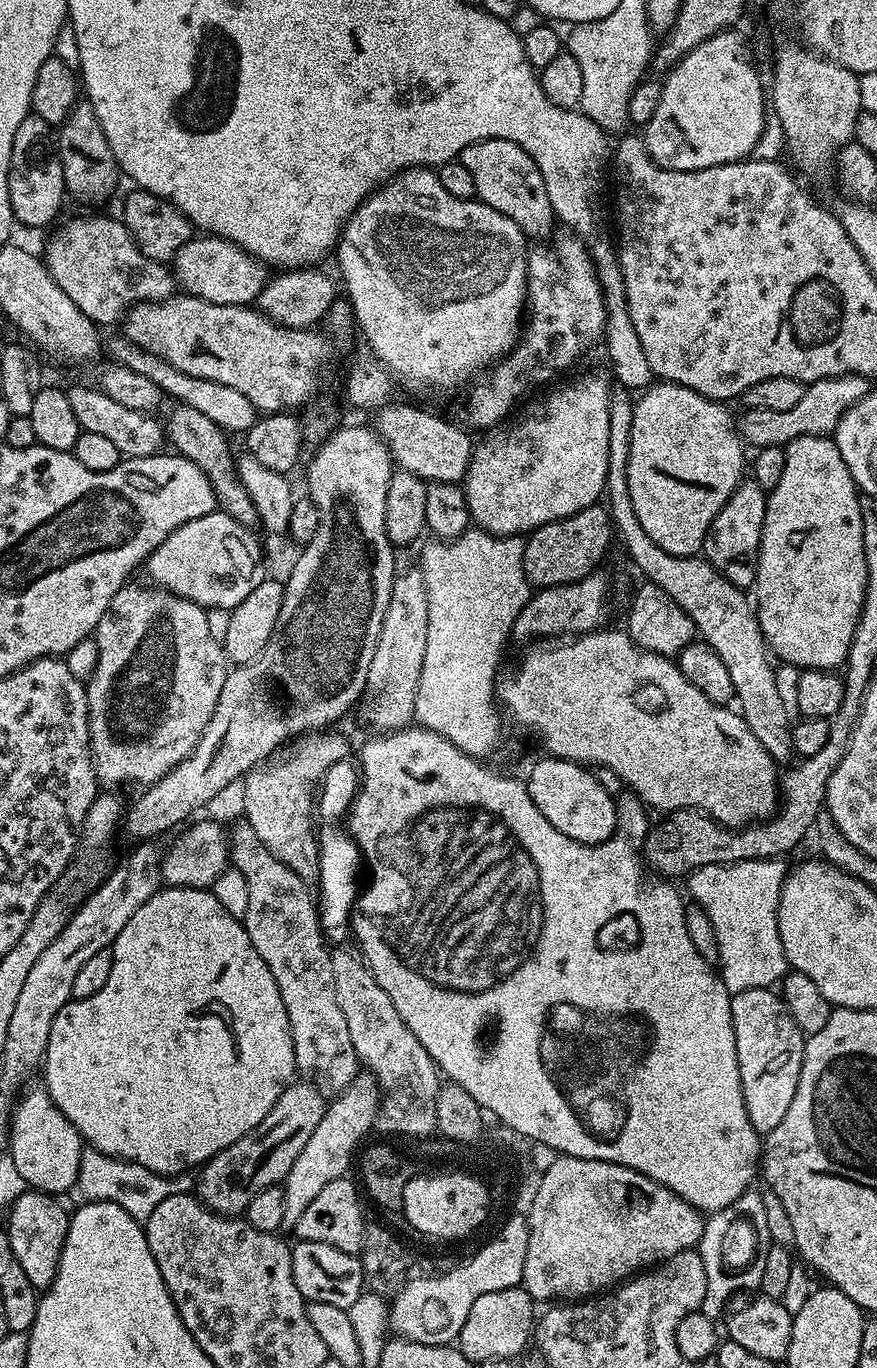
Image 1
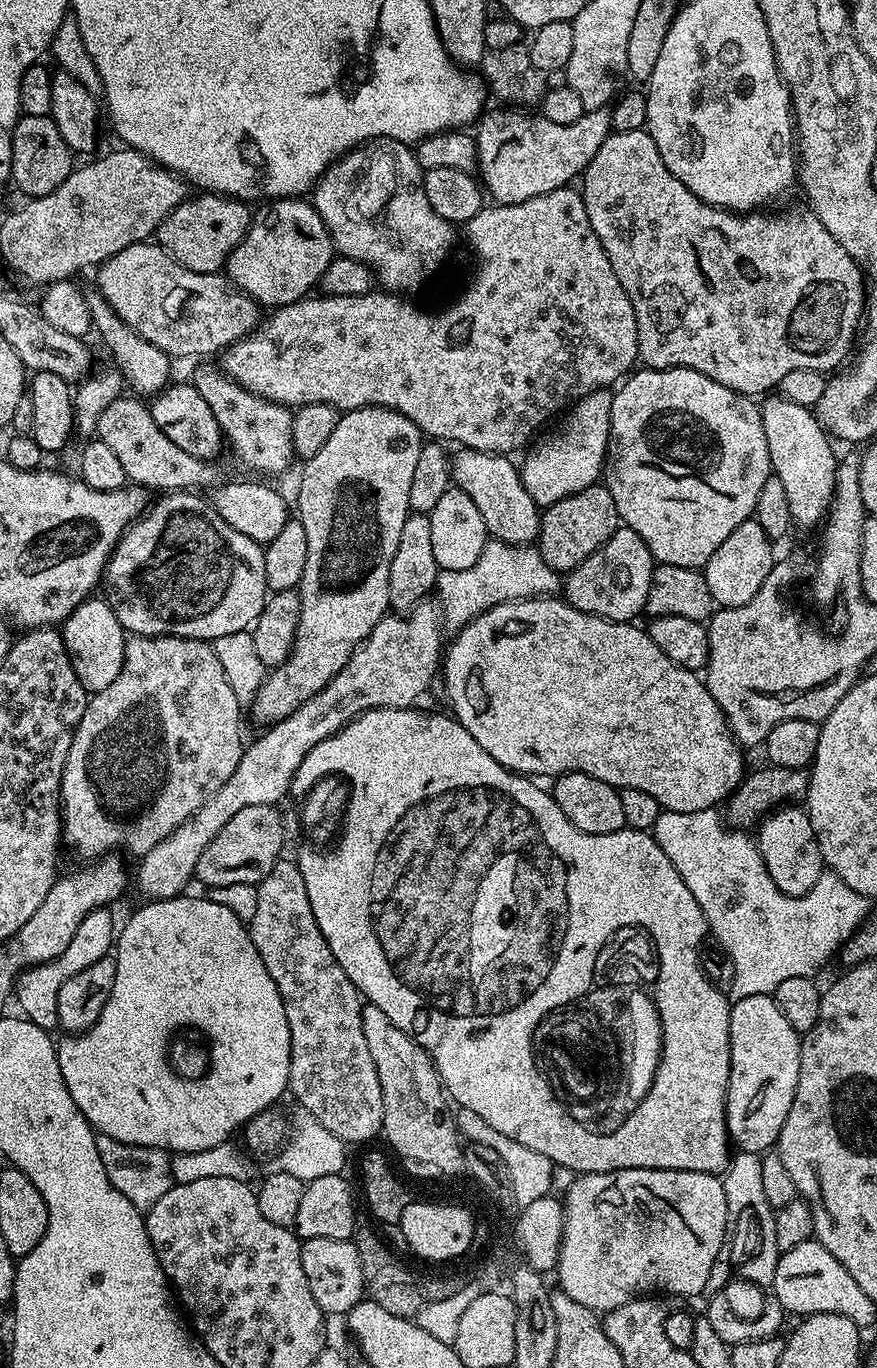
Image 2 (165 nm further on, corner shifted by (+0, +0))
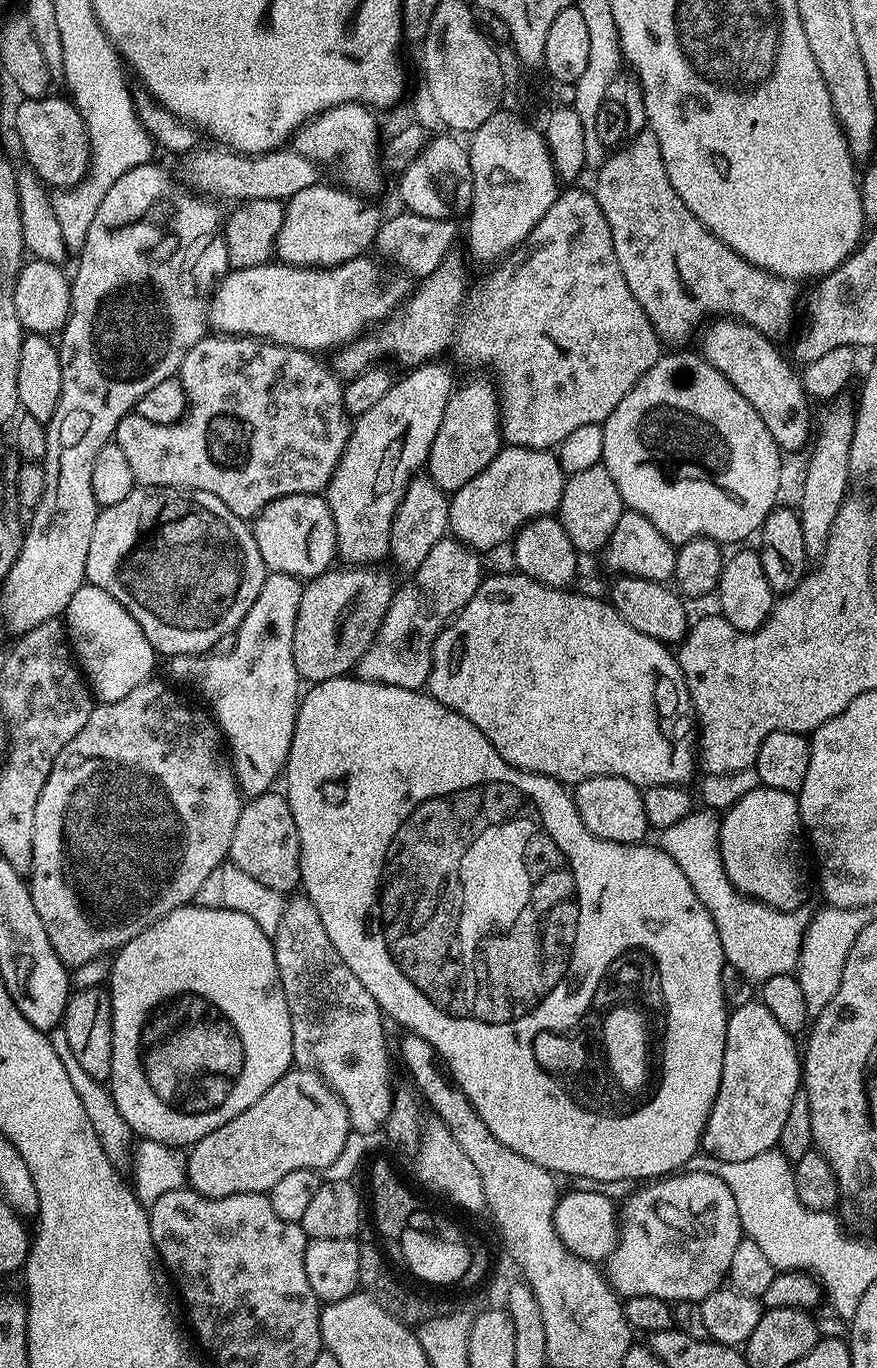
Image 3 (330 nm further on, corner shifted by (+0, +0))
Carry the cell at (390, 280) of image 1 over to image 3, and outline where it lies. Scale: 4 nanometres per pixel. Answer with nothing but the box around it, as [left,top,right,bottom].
[291,104,386,194]

